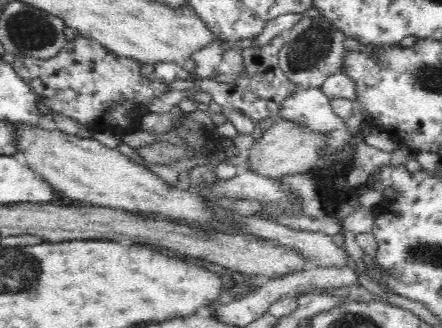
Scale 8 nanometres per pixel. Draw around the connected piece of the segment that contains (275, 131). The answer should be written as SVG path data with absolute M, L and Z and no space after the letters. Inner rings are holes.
M280 119L270 129L264 131L262 137L250 147L246 154L248 169L244 171L278 180L284 175L292 175L311 166L315 161L315 151L322 145L323 141L319 140L319 137L308 136L307 133L300 132L296 125Z

